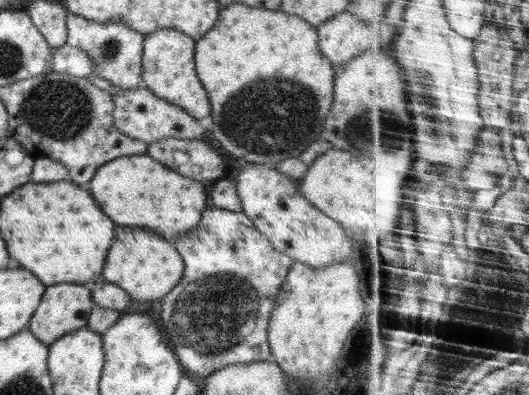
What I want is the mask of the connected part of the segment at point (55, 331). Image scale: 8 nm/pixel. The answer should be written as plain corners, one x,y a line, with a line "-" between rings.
67,282
46,286
45,294
31,317
29,330
43,344
51,345
64,334
87,327
89,315
94,305
91,291
84,284

